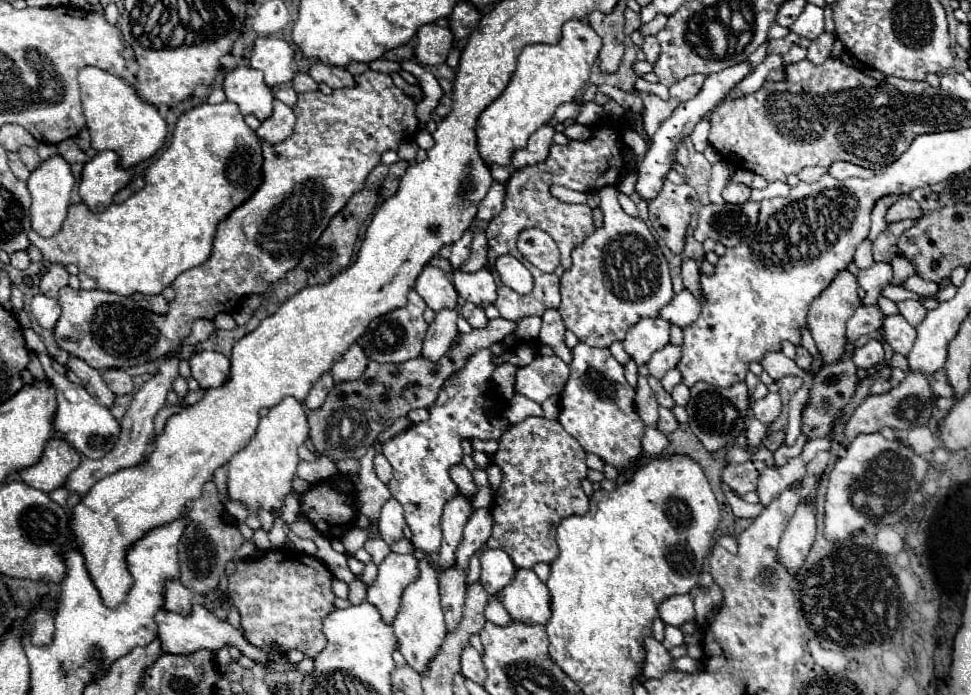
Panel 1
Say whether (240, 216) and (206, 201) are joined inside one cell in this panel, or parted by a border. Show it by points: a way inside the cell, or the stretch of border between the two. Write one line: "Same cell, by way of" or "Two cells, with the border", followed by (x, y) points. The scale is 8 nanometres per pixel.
Two cells, with the border (213, 248), (213, 237), (217, 232), (219, 223), (224, 221), (235, 207), (239, 207), (243, 201), (246, 201), (253, 195), (261, 183)

